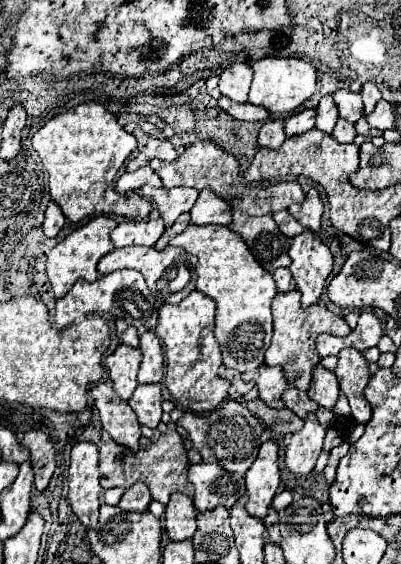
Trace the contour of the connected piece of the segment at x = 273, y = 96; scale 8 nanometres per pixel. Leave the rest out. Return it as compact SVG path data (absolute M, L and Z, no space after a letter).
M265 57L253 65L253 83L249 91L249 103L265 107L273 115L283 115L295 111L315 93L317 73L311 63L297 57Z

